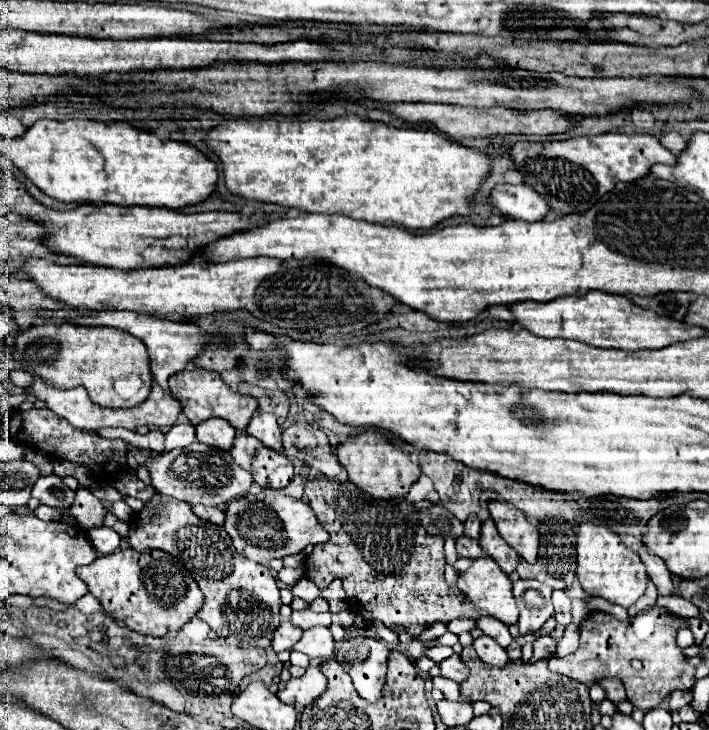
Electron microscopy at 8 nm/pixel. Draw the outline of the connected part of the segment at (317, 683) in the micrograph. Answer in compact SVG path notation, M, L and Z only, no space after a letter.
M309 665L305 675L299 679L289 679L285 689L281 689L277 697L287 705L297 707L297 711L303 711L305 707L313 705L323 695L325 689L327 689L327 677L321 673L319 667Z

